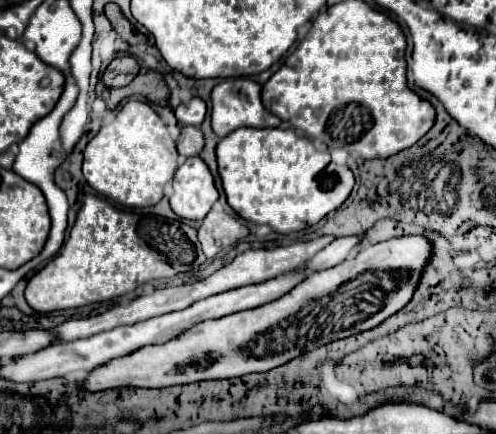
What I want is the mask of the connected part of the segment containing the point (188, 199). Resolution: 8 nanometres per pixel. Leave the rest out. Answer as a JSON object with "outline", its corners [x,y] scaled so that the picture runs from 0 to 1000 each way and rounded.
{"outline":[[[381,362],[353,399],[353,412],[349,412],[349,449],[345,449],[345,482],[373,500],[373,505],[389,505],[389,509],[401,509],[401,505],[413,505],[413,495],[421,491],[425,472],[442,459],[442,445],[438,445],[438,431],[433,431],[433,417],[429,417],[429,403],[421,394],[421,385],[413,380],[413,371],[405,362]]]}

